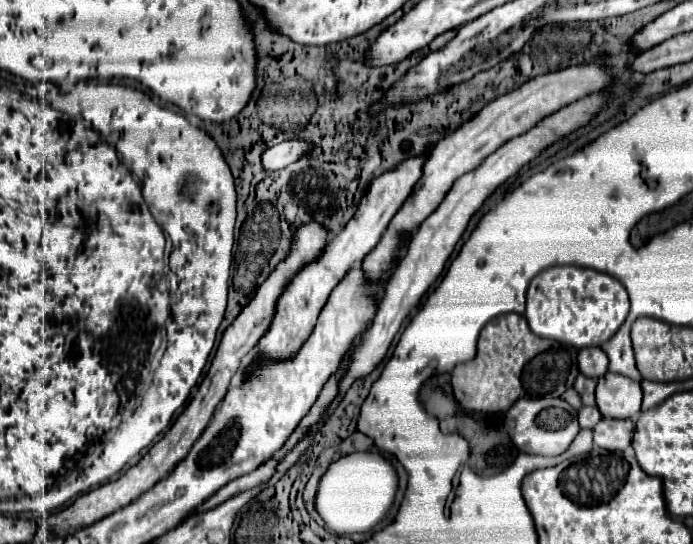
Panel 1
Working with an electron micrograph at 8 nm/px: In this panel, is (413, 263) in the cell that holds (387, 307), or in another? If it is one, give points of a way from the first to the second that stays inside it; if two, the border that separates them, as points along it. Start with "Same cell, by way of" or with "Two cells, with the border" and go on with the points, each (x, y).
Same cell, by way of (405, 285)

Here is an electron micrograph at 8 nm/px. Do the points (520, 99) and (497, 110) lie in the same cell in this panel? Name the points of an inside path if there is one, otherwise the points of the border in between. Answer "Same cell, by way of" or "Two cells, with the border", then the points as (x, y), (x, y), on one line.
Same cell, by way of (508, 103)

